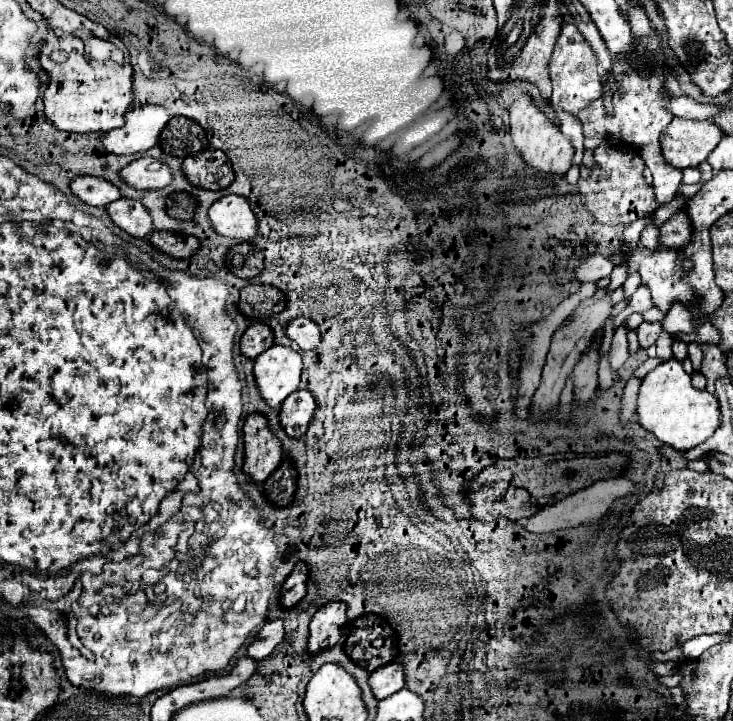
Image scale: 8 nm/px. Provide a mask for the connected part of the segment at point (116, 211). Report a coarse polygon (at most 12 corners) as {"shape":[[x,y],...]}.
{"shape":[[119,198],[107,214],[119,228],[143,238],[153,232],[139,200]]}

